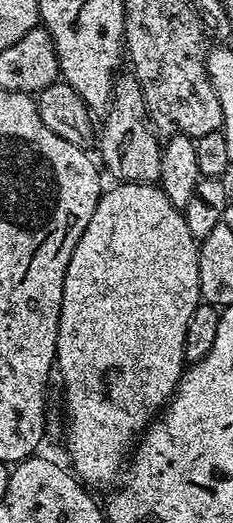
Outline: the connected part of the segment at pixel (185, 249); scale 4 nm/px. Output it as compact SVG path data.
M121 182L107 187L98 199L96 210L92 210L92 219L64 274L64 294L60 306L60 322L56 338L56 372L62 375L62 388L66 391L66 452L70 455L69 467L83 485L110 484L123 475L128 461L142 435L156 417L170 403L170 397L178 389L178 380L182 377L186 355L184 354L184 334L188 334L188 321L192 319L192 310L200 303L200 266L198 265L199 241L188 230L188 222L183 216L183 209L172 206L162 193L158 184L123 184Z

